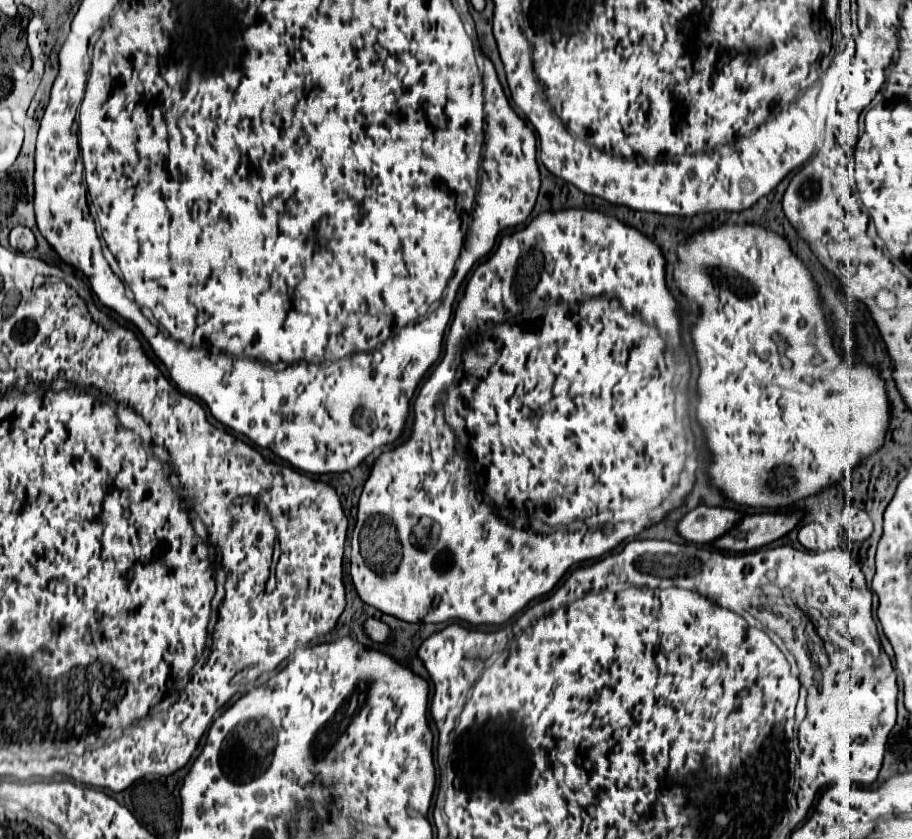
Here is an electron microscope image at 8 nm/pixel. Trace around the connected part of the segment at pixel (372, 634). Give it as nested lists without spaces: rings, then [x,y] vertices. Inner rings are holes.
[[[368,619],[364,623],[364,631],[372,641],[378,641],[378,643],[390,639],[390,627],[386,627],[386,623],[382,623],[378,619]]]

